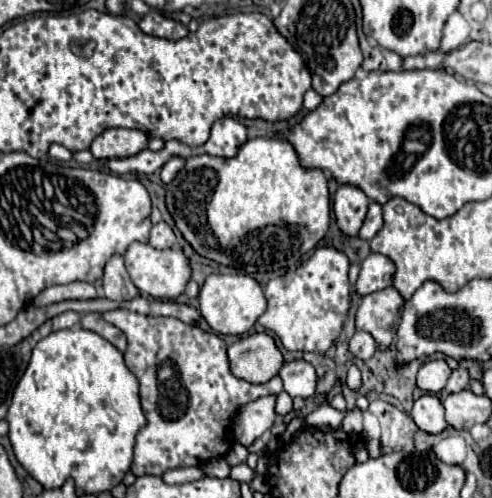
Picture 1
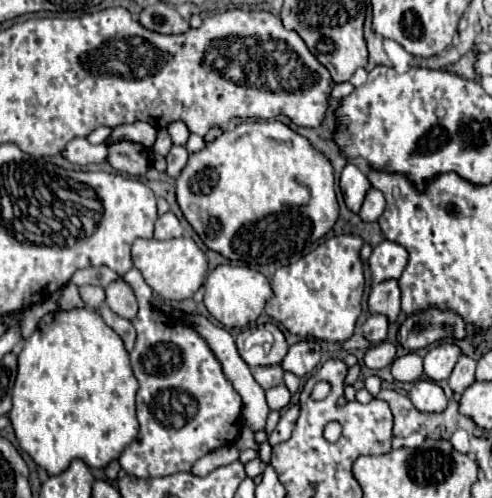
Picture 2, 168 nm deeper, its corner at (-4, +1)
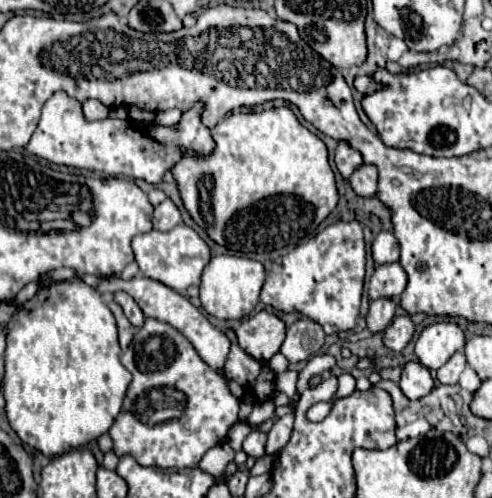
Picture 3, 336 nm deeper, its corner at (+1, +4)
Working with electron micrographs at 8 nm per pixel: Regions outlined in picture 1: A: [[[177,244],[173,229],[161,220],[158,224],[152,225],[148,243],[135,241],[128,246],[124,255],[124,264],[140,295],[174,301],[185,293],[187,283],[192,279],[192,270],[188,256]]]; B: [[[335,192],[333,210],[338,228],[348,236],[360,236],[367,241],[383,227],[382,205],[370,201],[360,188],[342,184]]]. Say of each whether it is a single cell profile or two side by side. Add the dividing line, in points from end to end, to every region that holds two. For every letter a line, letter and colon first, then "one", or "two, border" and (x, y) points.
A: two, border (147, 243), (158, 248), (177, 245)
B: two, border (370, 201), (358, 230), (358, 235)

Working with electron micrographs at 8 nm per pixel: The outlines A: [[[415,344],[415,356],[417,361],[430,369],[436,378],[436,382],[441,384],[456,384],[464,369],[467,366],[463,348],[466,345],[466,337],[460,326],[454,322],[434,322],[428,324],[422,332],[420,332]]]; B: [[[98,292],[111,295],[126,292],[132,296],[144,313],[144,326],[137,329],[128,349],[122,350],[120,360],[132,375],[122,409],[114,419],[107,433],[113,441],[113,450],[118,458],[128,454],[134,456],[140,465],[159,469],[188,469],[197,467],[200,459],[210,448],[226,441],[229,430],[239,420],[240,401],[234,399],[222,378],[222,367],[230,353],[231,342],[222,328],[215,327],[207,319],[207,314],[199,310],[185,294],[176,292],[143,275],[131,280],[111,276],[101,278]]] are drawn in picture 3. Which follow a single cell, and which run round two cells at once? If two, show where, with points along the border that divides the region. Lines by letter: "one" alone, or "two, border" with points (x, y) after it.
A: two, border (462, 351), (456, 351), (432, 372)
B: two, border (145, 317), (154, 317), (175, 327), (195, 351), (220, 373)

